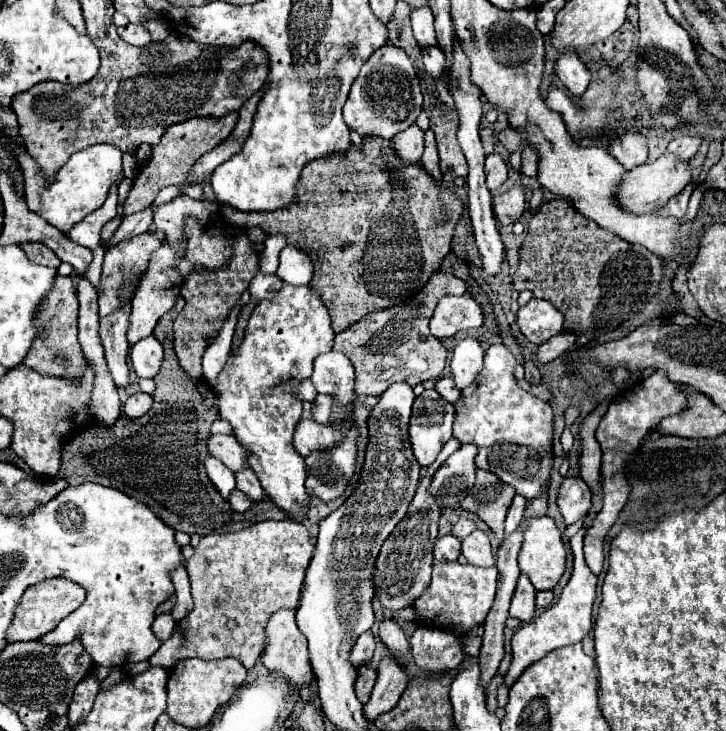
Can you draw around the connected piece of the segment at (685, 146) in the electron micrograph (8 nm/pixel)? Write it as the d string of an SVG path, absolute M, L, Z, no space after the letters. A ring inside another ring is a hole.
M697 134L695 136L681 136L673 142L669 142L667 152L675 154L675 158L683 158L683 162L691 162L699 150L699 144L701 144L701 138Z

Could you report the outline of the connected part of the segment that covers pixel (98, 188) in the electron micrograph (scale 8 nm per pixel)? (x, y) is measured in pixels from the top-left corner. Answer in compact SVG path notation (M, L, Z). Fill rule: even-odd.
M93 144L81 152L75 152L59 168L59 172L51 182L45 180L41 168L27 150L13 150L13 156L17 158L19 168L25 176L25 202L29 210L39 214L43 220L47 220L51 226L55 226L61 232L69 232L87 214L101 208L109 196L109 188L115 184L115 181L121 182L124 179L123 166L121 166L123 152L113 144Z

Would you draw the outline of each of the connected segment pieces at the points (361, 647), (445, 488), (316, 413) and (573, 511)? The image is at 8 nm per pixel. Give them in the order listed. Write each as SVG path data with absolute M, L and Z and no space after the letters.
M367 630L365 634L361 634L351 650L351 662L355 666L361 666L363 662L367 662L371 656L373 656L373 650L375 650L375 640L373 640L373 632Z
M463 444L433 476L431 494L443 508L457 506L475 486L475 454L475 444Z
M317 394L317 398L313 400L313 408L311 408L313 420L319 422L319 424L327 424L329 422L329 414L331 414L331 406L333 406L333 400L329 396Z
M567 476L559 488L557 506L559 506L567 526L585 518L589 508L591 508L589 486L579 476Z

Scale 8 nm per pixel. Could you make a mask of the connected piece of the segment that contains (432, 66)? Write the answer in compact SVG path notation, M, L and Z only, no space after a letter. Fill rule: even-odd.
M429 46L427 50L423 50L423 64L431 76L435 78L443 76L443 62L445 62L445 54L441 52L439 46Z

